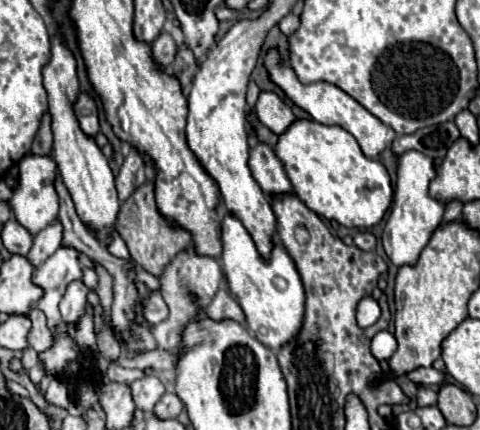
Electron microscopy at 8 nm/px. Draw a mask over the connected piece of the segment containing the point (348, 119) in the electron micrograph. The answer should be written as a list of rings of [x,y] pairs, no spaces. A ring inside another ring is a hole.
[[[276,47],[266,51],[264,67],[270,73],[272,83],[278,85],[288,95],[288,99],[294,105],[298,105],[300,109],[304,109],[314,121],[318,121],[322,125],[338,125],[338,127],[346,129],[348,133],[352,133],[366,157],[378,159],[380,153],[396,139],[396,133],[388,125],[384,125],[378,117],[374,117],[370,111],[366,111],[358,101],[354,101],[348,93],[344,93],[336,85],[326,83],[326,81],[316,81],[316,83],[308,83],[308,85],[300,83],[300,79],[296,77],[294,69],[282,59],[282,55],[280,55],[280,51]]]

